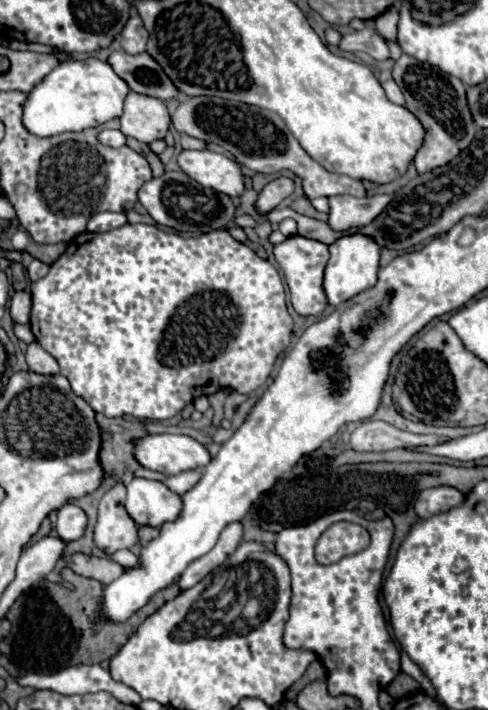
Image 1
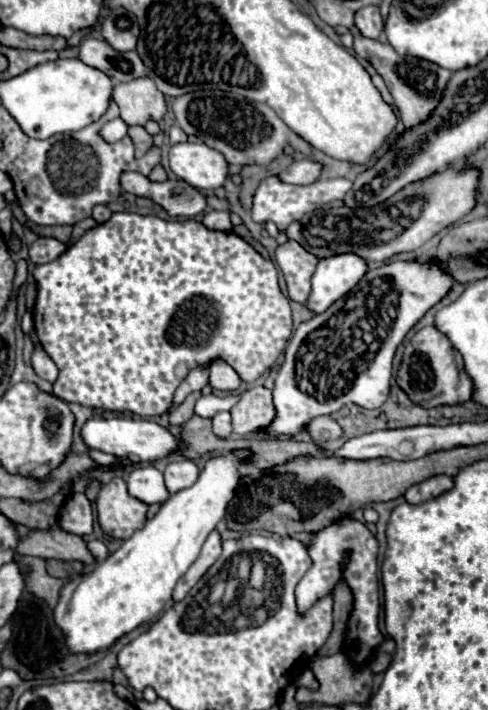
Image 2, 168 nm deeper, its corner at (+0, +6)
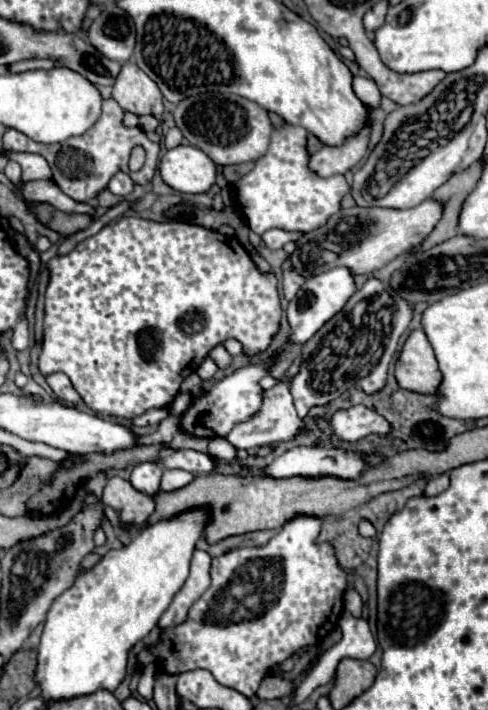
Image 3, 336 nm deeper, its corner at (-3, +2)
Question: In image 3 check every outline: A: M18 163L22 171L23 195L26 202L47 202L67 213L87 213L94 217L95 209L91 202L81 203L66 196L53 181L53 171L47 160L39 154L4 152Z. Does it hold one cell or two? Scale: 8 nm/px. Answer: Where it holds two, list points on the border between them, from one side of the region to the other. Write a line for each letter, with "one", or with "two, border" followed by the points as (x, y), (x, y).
A: two, border (52, 181), (48, 179), (32, 179), (23, 184)

